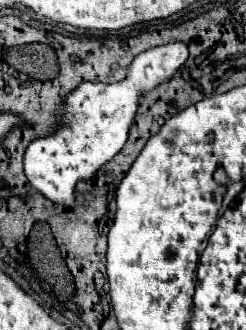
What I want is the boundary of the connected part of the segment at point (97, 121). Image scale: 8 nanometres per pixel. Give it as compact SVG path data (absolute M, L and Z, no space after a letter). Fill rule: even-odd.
M168 43L152 47L134 57L128 67L128 75L118 83L82 83L74 89L66 101L62 115L62 127L56 135L46 139L34 139L24 155L24 173L30 185L42 193L48 201L74 209L76 203L76 183L92 179L102 165L114 159L128 141L128 131L134 123L134 115L140 107L140 99L166 83L178 67L188 59L188 49L184 43Z

